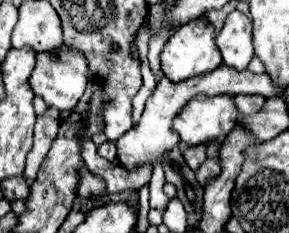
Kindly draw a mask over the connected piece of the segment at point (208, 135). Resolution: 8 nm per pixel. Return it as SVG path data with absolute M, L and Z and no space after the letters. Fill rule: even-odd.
M232 95L204 97L188 101L188 107L174 119L174 131L186 145L222 141L238 123L238 107Z

